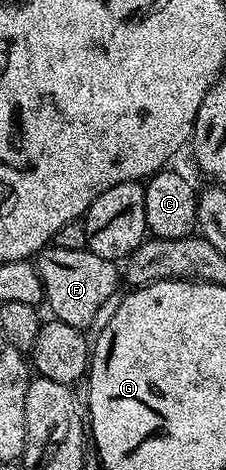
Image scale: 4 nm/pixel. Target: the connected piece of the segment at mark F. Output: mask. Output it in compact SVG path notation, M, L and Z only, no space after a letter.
M54 244L48 245L38 255L37 269L43 285L45 306L55 313L52 314L54 321L64 322L84 332L90 331L99 309L111 297L116 297L115 289L121 286L120 267L112 259L97 256L89 249L70 250Z

